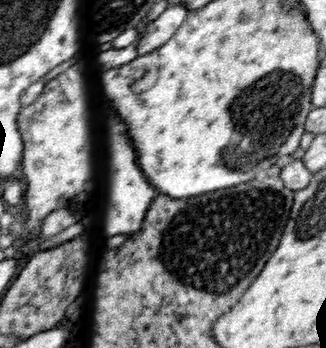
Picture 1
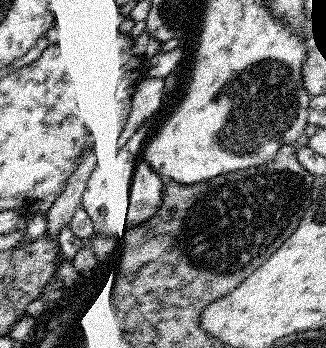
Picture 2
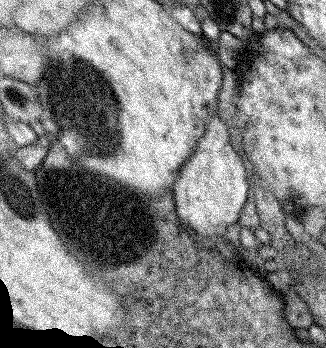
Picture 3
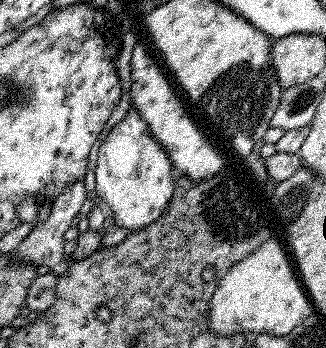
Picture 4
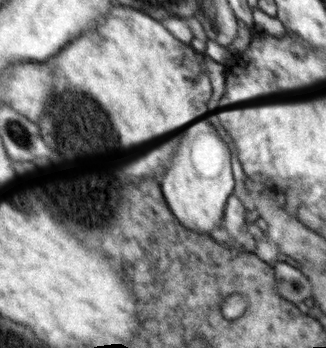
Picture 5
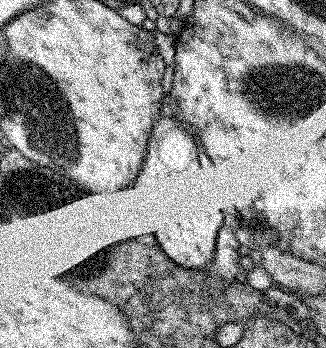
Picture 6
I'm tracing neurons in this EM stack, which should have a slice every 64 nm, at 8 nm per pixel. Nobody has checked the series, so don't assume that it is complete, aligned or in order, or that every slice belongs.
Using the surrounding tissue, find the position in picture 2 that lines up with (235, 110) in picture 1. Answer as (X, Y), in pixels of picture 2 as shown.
(234, 89)

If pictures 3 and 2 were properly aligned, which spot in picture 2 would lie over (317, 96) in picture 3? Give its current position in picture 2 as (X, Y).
(21, 108)

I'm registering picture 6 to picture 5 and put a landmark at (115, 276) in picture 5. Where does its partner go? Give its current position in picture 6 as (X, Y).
(109, 313)

